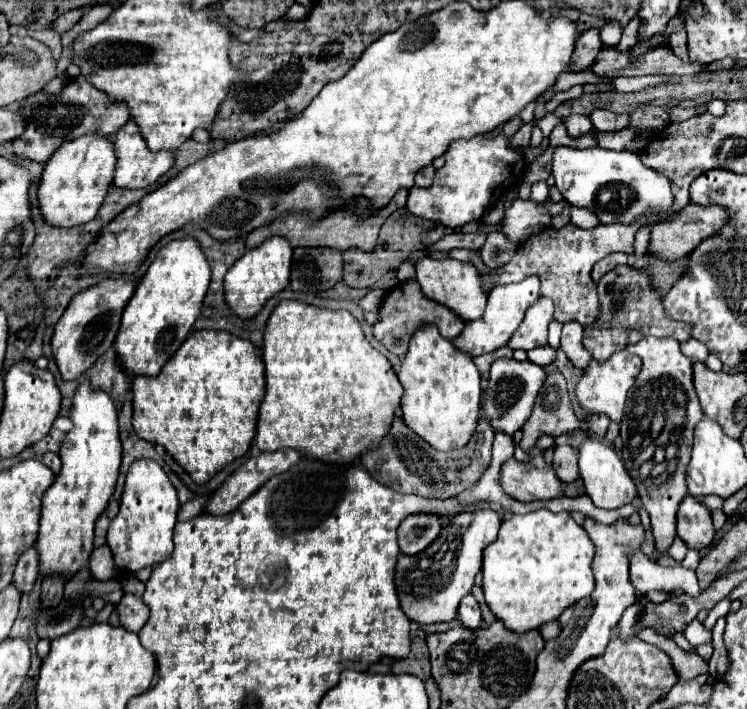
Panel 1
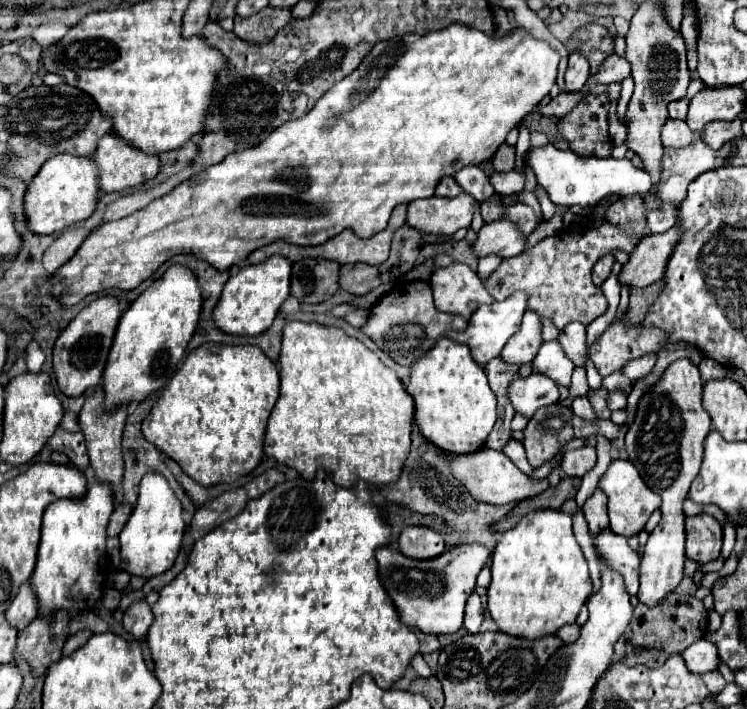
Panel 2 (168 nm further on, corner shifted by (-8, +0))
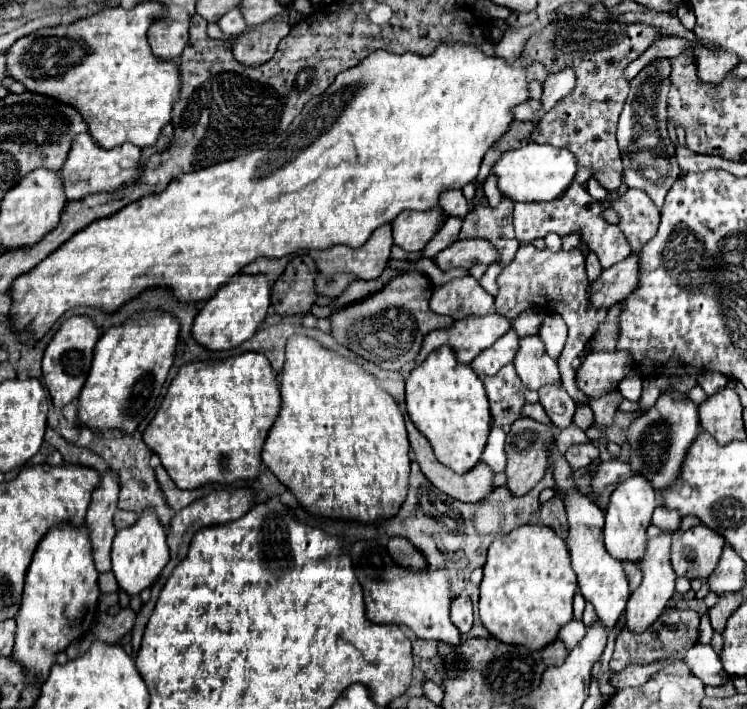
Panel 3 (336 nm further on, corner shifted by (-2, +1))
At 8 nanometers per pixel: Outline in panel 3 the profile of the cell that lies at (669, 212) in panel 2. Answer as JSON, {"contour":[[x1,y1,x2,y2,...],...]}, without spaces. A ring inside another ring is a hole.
{"contour":[[670,60,652,62,650,66,646,66,630,82,630,94,618,122,618,146,622,154,624,174,628,176,628,182,636,182,636,188,644,190,658,208,662,208,668,190,680,176,680,168,676,162,676,146,668,138,666,130,666,100,670,92,668,76]]}

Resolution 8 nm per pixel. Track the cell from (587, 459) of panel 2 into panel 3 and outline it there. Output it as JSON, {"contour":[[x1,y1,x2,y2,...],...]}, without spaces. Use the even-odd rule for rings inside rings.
{"contour":[[584,442,584,444,572,444,566,450,566,460,570,462,572,470,578,470,582,466,590,466,594,460,598,458,598,448,592,442]]}

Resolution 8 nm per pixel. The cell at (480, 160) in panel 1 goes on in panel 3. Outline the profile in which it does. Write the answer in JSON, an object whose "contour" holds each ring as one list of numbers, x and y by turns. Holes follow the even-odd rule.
{"contour":[[430,210,430,212,402,212,394,222,392,222,392,234,394,234,394,244,400,246,406,252,420,252,426,242,438,232,438,224,444,218,444,212]]}

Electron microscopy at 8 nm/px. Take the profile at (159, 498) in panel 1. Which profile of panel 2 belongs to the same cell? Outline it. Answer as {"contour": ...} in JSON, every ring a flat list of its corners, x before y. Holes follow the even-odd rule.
{"contour":[[154,471,144,475,140,481,138,501,132,509,128,523,120,533,120,557,122,557,120,569,128,571,130,575,144,575,144,577,154,577,168,571,180,553,184,529,186,523,182,517,182,505,176,499,168,481,164,481,164,475]]}

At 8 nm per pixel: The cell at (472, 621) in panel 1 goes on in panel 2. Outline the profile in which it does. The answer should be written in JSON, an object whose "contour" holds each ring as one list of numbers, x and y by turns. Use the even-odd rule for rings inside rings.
{"contour":[[472,593,468,603,466,603,466,615,464,615,464,627,470,631,470,633,478,633,480,631,480,625,484,621,484,613,482,613,482,603,480,603,480,597,478,593]]}

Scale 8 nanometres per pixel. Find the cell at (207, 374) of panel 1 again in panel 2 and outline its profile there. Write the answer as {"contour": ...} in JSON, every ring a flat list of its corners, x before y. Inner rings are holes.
{"contour":[[206,343,194,351,188,353,188,357,184,359,182,367,176,371,176,375,168,381,168,387,160,393,160,397,156,399,154,407,150,409,148,417,142,421,142,433,144,437,156,445,160,451,164,451,170,459,174,459,196,483,208,487,208,485,216,485,216,483,232,483,236,481,240,475,250,473,262,459,262,445,264,445,264,431,266,431,266,423,270,417,270,411,278,399,278,369,276,365,264,355,264,351,256,345,222,345,222,343]]}

